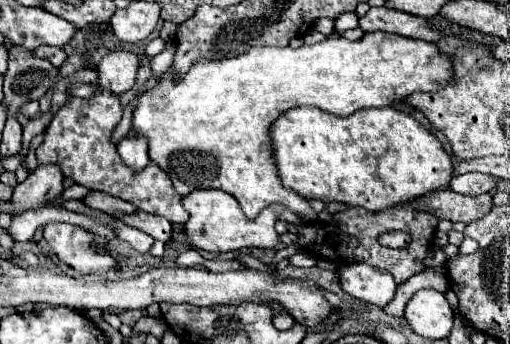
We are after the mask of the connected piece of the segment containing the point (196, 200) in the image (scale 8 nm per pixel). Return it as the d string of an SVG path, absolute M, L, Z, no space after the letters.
M192 190L188 196L182 198L182 206L190 214L188 222L184 224L184 234L188 240L188 246L196 250L218 254L218 252L236 252L240 248L252 248L252 246L254 248L274 248L280 244L280 238L274 230L274 224L278 220L276 210L284 208L280 204L268 206L252 222L248 222L236 198L226 194L224 190Z

